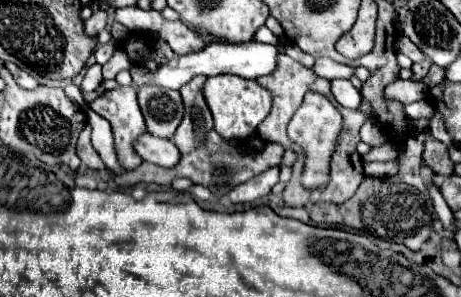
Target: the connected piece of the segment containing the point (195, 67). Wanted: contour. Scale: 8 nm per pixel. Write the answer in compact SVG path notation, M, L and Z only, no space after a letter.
M250 40L250 42L238 42L238 44L208 44L208 48L188 54L188 56L180 56L180 58L172 58L164 64L158 66L156 72L150 72L144 66L132 66L130 74L136 86L144 86L144 84L156 84L156 86L164 86L164 88L172 88L172 90L180 90L190 78L204 74L204 76L218 76L218 74L236 74L242 78L258 78L264 74L270 74L278 68L278 48L272 44L264 44L258 40Z

